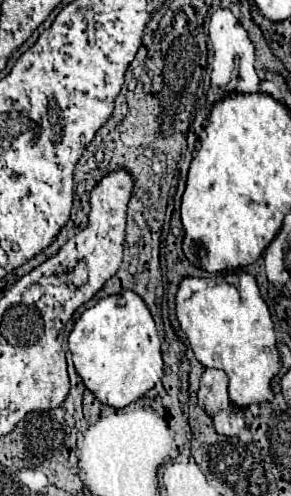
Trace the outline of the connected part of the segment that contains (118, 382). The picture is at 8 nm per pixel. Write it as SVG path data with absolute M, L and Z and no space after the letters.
M132 291L100 299L74 323L68 349L76 373L94 397L108 407L124 409L144 397L162 377L160 339L146 303Z

